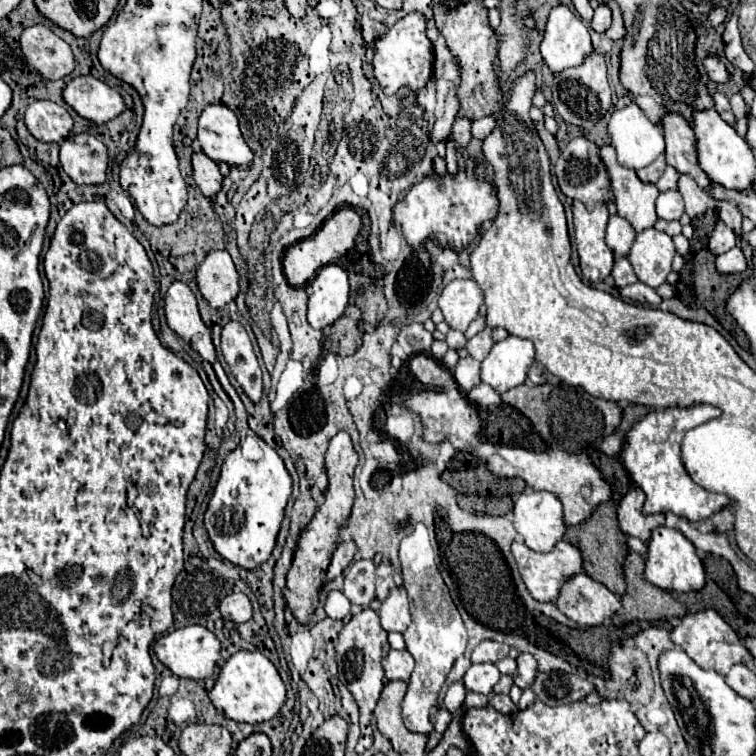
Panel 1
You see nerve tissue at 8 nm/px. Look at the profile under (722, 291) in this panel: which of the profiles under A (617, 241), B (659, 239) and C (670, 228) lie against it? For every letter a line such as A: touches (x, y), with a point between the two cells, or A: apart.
A: apart
B: apart
C: apart

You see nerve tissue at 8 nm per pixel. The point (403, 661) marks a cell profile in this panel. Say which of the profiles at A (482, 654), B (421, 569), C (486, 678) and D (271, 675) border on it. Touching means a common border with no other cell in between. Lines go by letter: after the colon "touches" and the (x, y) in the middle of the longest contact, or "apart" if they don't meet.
A: apart
B: touches (413, 663)
C: apart
D: apart

